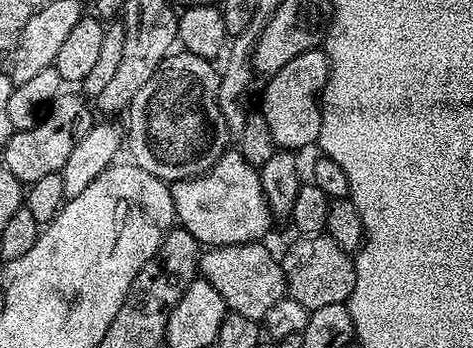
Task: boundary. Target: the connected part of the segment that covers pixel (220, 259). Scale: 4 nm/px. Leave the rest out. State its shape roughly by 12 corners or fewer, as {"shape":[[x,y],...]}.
{"shape":[[262,242],[200,256],[231,313],[257,322],[287,295],[279,257]]}

